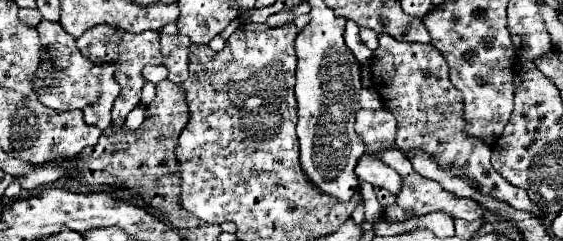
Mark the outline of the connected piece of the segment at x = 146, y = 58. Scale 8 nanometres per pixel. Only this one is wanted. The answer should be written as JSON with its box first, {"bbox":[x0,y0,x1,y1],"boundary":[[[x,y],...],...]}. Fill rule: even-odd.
{"bbox":[77,26,163,128],"boundary":[[[95,26],[89,28],[79,40],[77,40],[77,48],[83,56],[87,56],[93,64],[123,64],[123,70],[115,70],[115,80],[121,86],[121,98],[123,102],[115,102],[111,116],[113,116],[113,128],[119,128],[127,114],[139,104],[141,98],[141,88],[145,84],[141,70],[145,64],[161,64],[163,56],[159,56],[159,34],[157,32],[141,32],[141,34],[129,34],[129,32],[119,32],[117,28],[107,28],[105,26]]]}

